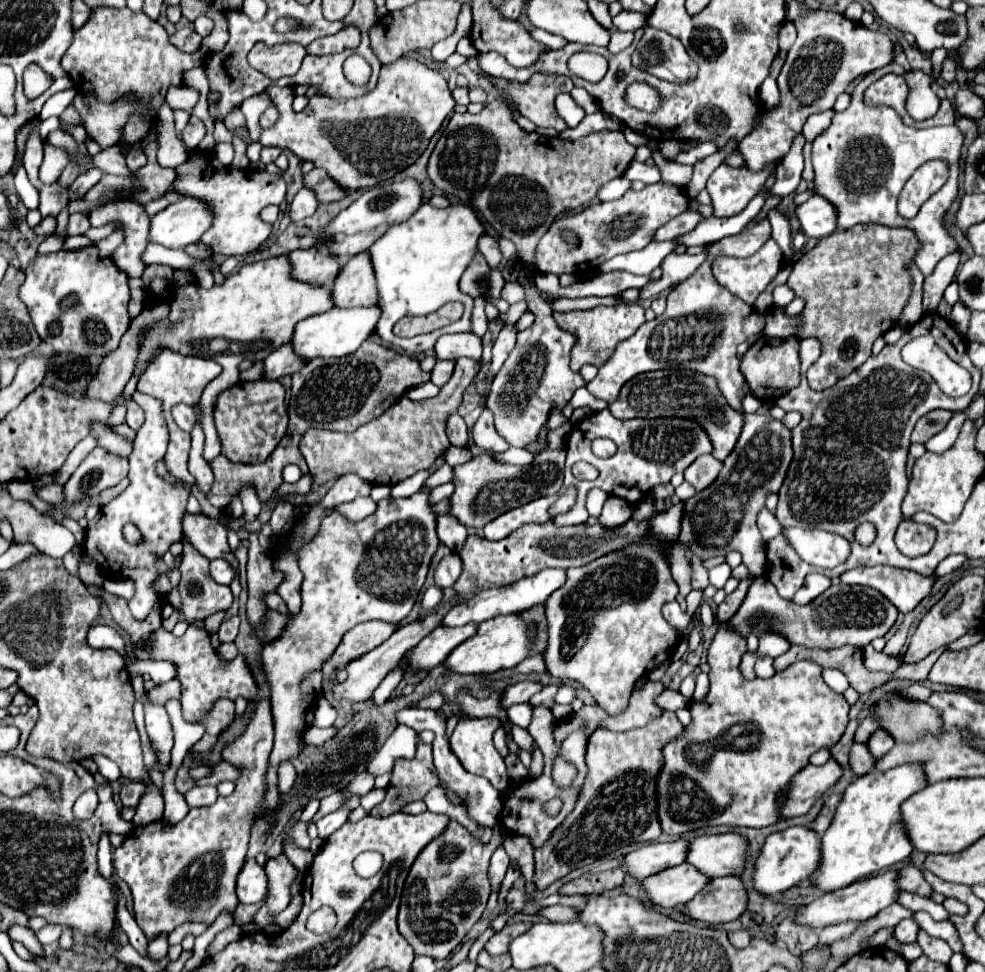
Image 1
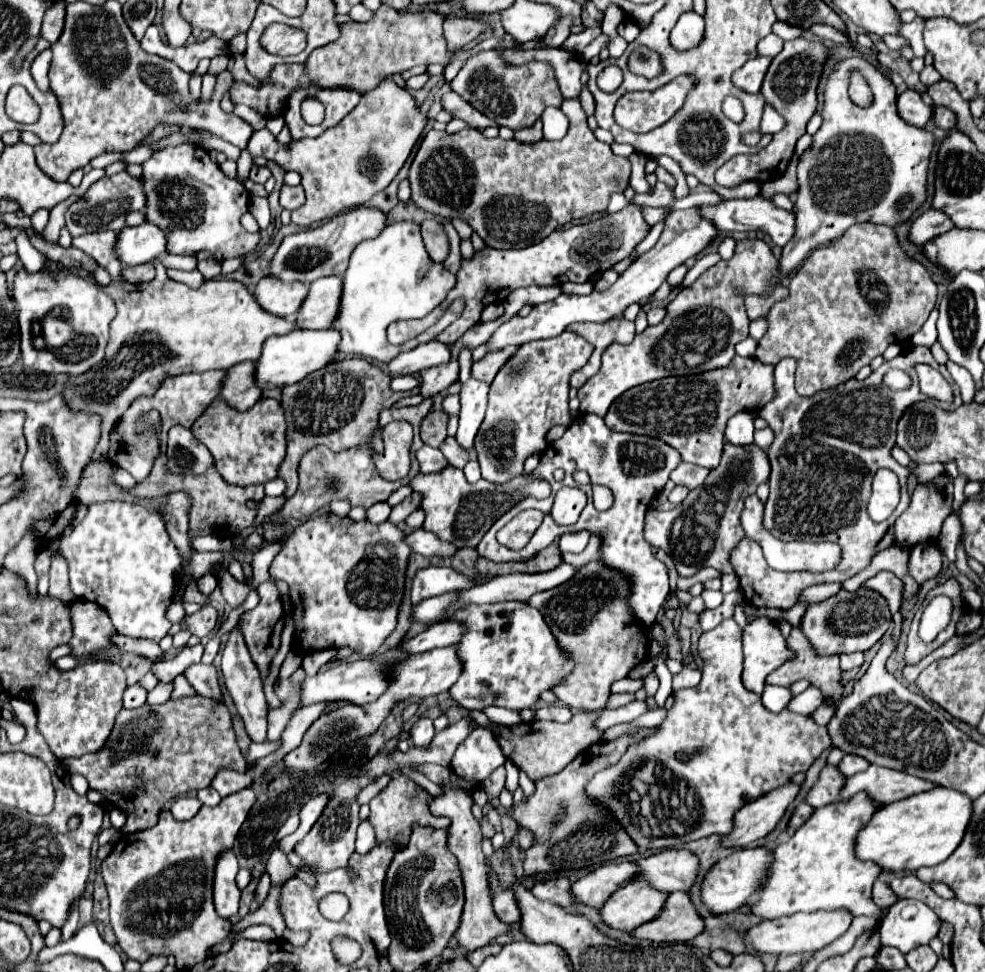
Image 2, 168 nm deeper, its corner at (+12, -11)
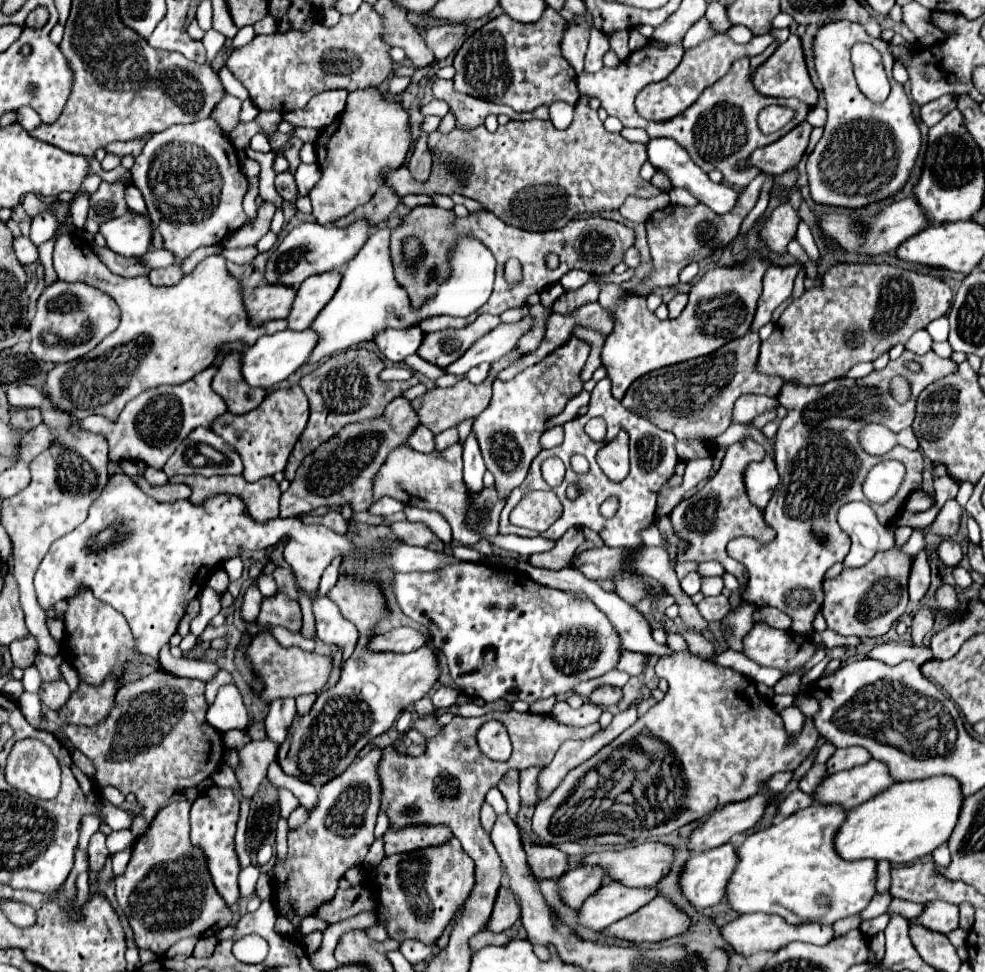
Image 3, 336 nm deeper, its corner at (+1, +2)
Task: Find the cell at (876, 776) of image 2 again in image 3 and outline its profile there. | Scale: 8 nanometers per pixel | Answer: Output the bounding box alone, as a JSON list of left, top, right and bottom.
[813,760,893,810]

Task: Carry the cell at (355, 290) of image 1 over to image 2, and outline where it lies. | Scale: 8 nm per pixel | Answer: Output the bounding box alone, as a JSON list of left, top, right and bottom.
[296,277,342,329]

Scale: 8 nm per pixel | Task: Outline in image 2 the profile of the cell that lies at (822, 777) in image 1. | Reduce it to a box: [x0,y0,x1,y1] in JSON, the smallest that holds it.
[722,783,798,849]

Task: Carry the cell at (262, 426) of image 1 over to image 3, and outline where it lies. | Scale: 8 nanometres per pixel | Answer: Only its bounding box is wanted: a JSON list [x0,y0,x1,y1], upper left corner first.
[211,386,309,482]

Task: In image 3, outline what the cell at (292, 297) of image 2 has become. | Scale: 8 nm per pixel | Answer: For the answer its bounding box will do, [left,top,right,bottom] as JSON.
[245,284,295,324]

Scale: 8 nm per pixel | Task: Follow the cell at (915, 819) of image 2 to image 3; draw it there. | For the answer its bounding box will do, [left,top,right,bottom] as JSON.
[835,776,963,864]

